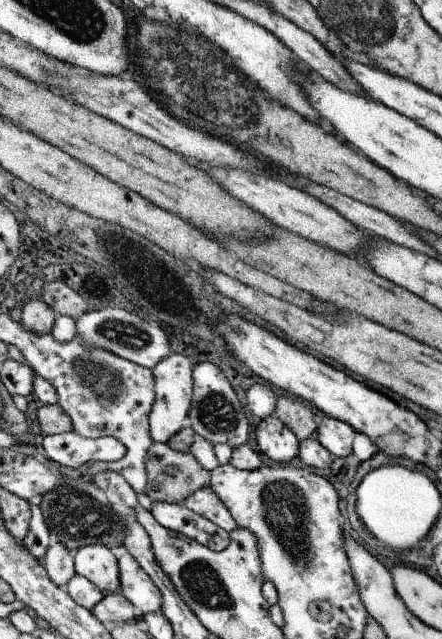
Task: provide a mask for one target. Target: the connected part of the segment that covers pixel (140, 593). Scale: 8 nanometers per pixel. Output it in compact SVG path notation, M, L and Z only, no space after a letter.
M121 552L121 581L120 591L126 600L130 600L136 607L136 611L142 615L154 612L161 612L162 593L154 584L149 575L141 570L141 564L137 559Z

